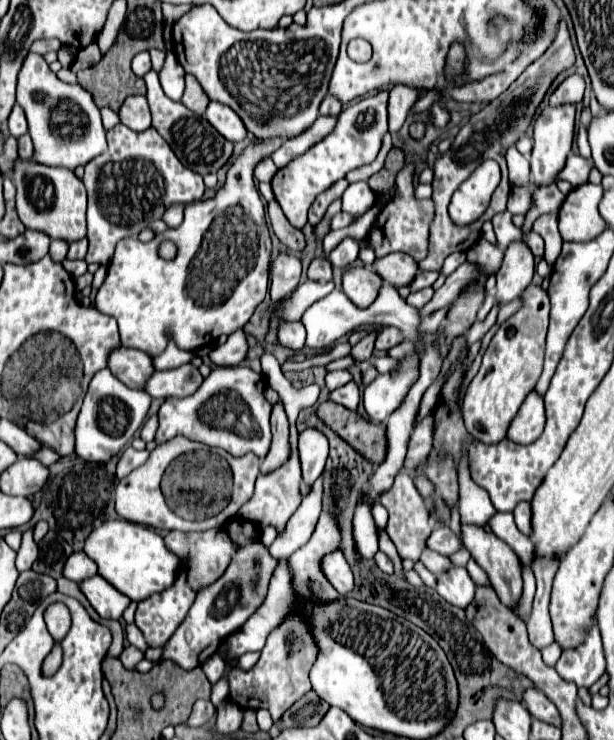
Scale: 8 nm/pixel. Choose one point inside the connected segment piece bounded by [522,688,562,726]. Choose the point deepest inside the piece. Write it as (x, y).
(539, 706)

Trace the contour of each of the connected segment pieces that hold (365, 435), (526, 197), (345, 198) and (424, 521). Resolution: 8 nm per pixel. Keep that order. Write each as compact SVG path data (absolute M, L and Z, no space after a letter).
M332 400L322 402L316 408L316 416L334 430L344 442L348 442L362 458L366 458L372 464L380 464L386 456L386 436L384 430L368 422L366 418L360 418L356 412L334 404Z
M528 186L512 188L510 200L508 200L508 210L510 210L512 214L526 214L530 206L532 206L532 194L530 194L530 188L528 188Z
M354 182L342 194L342 212L358 220L376 204L376 200L378 200L378 194L368 186L368 182Z
M406 472L398 474L396 480L394 480L394 486L380 496L380 504L382 504L382 506L388 510L388 514L390 514L386 532L388 536L390 536L390 540L394 542L398 554L402 558L408 558L415 562L418 561L422 551L426 547L426 534L432 532L432 526L430 526L430 522L428 522L428 512L426 512L426 508L422 506L422 504L424 504L424 502L422 502L422 496L418 494L412 478L410 478Z

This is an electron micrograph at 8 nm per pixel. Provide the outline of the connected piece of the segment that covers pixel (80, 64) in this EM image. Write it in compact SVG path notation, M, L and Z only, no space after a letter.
M94 42L94 44L90 44L90 46L86 46L86 48L82 48L82 50L78 50L78 52L76 52L74 62L72 62L70 70L72 70L72 72L84 70L84 68L88 68L88 66L96 64L100 58L102 58L102 54L100 54L100 50L98 50L98 44Z

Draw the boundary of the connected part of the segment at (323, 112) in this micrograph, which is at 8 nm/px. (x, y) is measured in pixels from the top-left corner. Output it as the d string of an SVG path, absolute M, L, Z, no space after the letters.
M326 96L320 104L320 116L336 116L342 110L342 104L334 96Z

